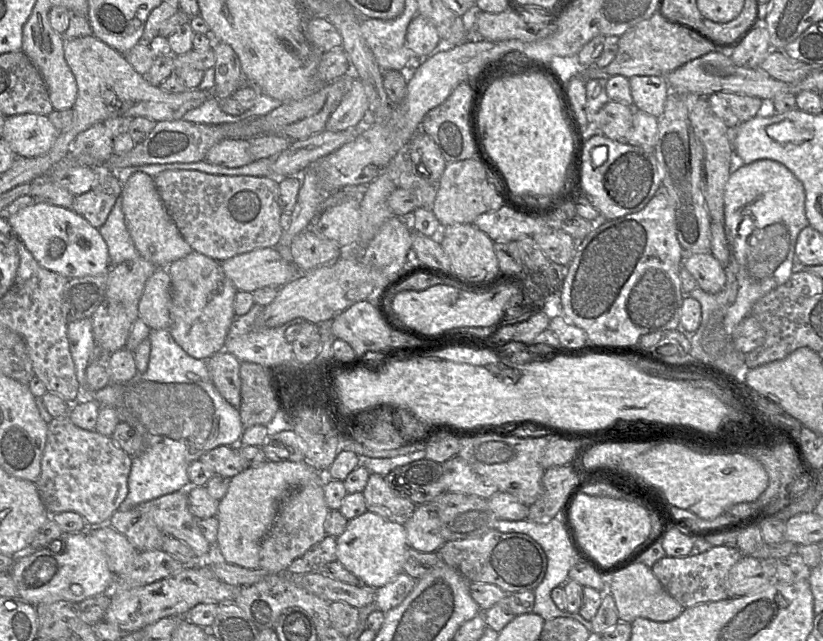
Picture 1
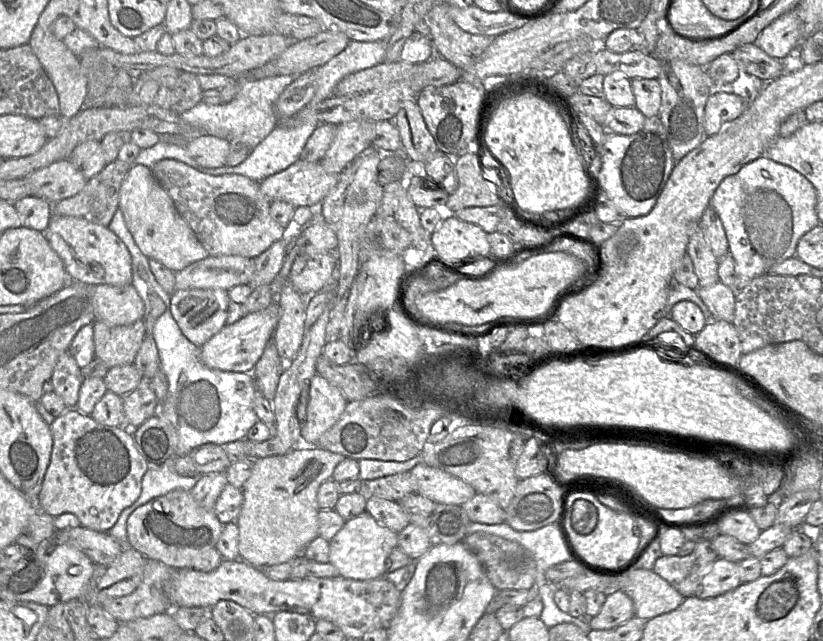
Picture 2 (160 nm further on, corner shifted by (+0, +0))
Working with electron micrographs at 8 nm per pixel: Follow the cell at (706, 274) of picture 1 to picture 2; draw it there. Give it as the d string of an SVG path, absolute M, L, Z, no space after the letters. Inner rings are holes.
M721 283L699 287L698 295L708 307L713 320L724 320L733 323L735 310L734 291Z

